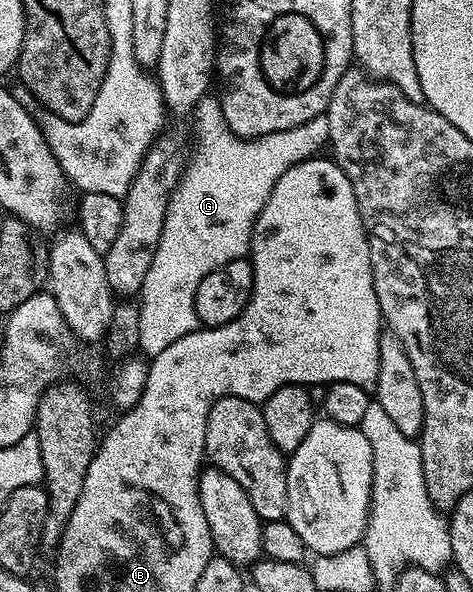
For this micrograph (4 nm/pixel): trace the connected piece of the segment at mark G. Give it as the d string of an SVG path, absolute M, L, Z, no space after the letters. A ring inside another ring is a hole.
M208 94L199 99L193 109L194 116L199 145L193 148L193 155L183 175L179 177L179 185L171 194L165 214L165 226L161 230L161 242L157 246L157 254L153 254L153 266L149 266L149 274L145 274L143 291L137 297L141 314L138 351L144 352L142 355L147 358L161 354L161 350L173 346L177 338L200 327L195 313L195 299L197 286L201 286L201 278L229 262L244 259L250 253L255 223L265 202L269 202L269 194L273 194L273 186L277 186L277 178L281 178L285 170L297 166L302 160L312 159L318 153L315 151L329 141L326 115L313 118L301 126L293 126L289 130L256 136L253 140L244 140L242 136L235 136L227 129L223 111L214 95Z

